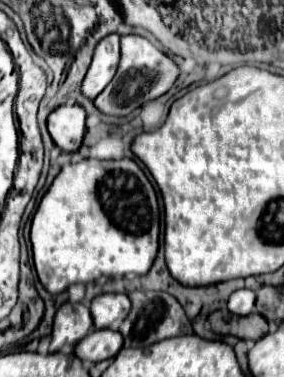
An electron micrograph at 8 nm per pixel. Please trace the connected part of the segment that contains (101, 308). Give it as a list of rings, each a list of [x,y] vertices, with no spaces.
[[[104,293],[92,299],[90,313],[94,319],[94,329],[118,325],[130,311],[130,299],[124,293]]]

